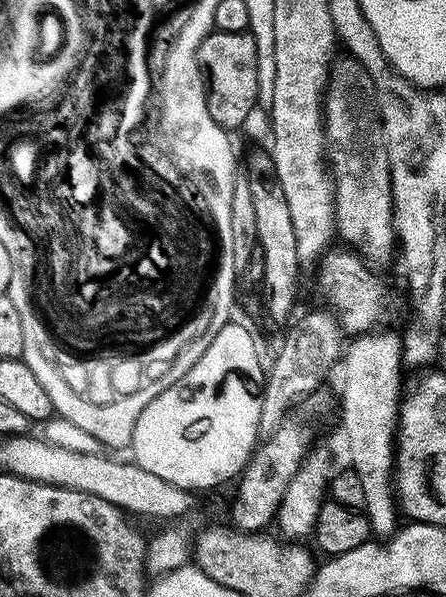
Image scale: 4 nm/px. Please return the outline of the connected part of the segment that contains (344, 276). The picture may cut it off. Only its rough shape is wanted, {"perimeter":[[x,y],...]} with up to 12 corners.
{"perimeter":[[327,250],[318,291],[347,336],[386,319],[386,287],[353,250]]}

